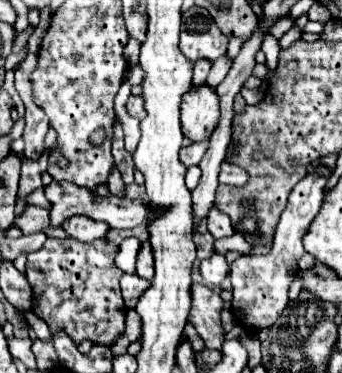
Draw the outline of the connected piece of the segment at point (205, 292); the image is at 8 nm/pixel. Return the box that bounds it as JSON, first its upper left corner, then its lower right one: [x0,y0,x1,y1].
[189,283,223,349]

